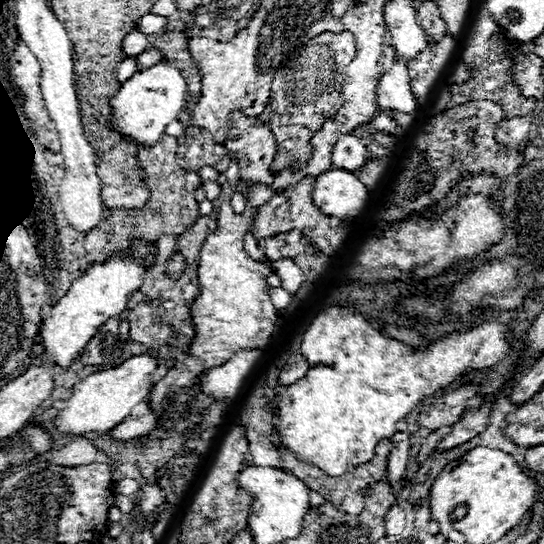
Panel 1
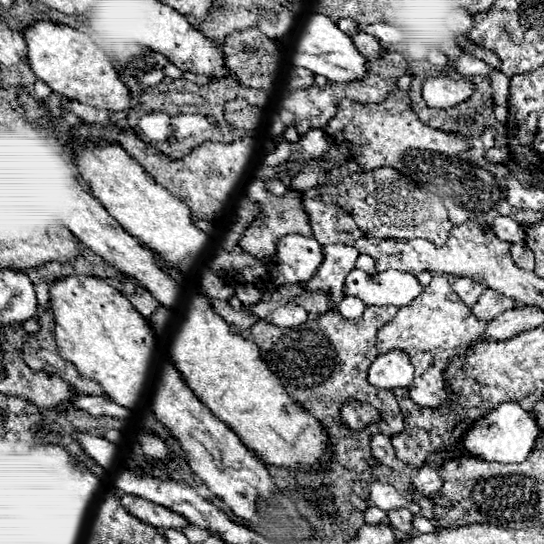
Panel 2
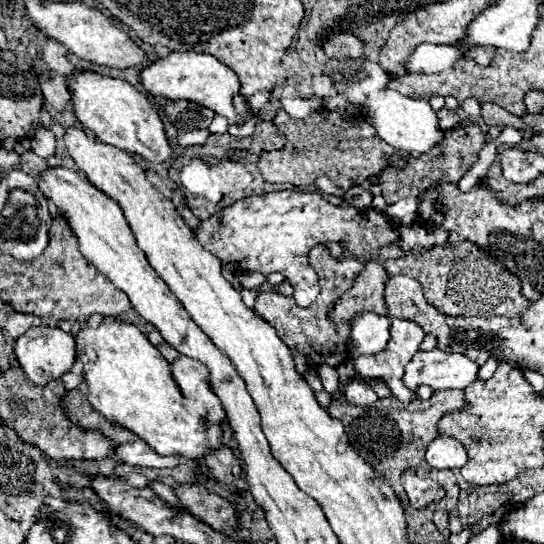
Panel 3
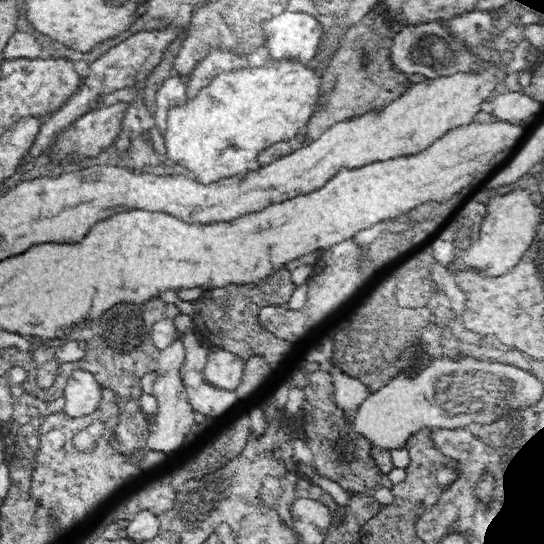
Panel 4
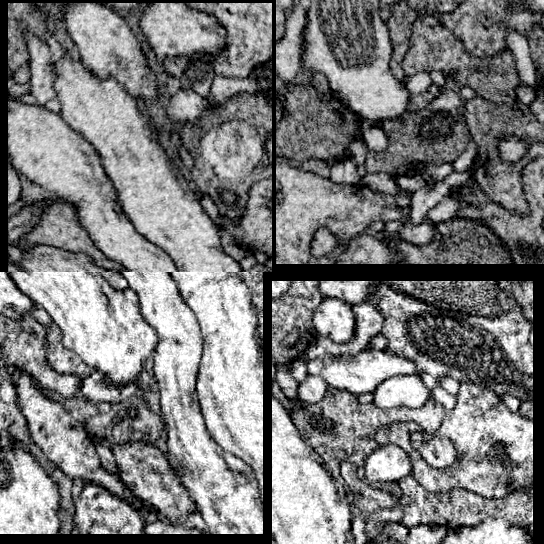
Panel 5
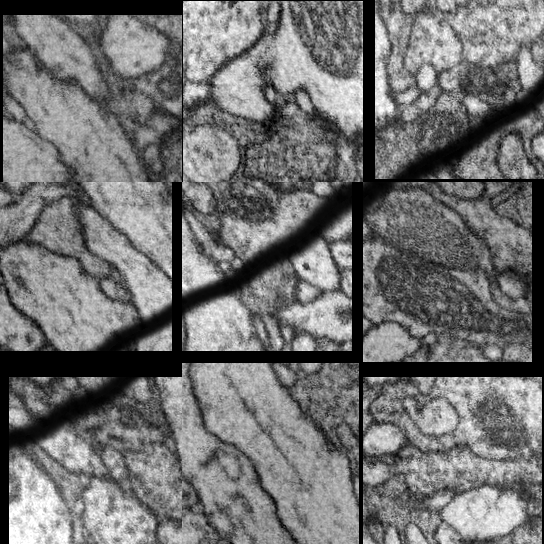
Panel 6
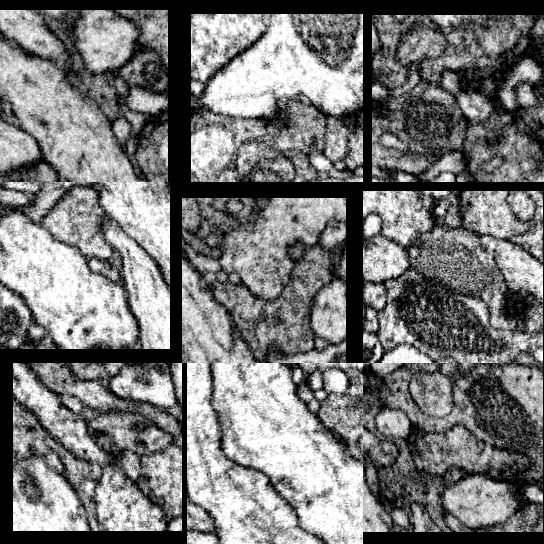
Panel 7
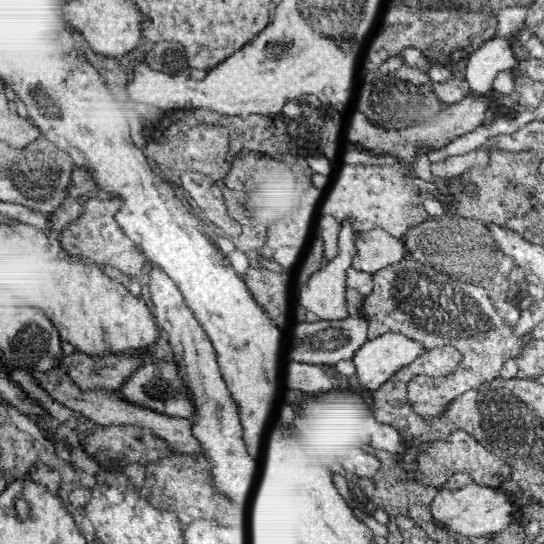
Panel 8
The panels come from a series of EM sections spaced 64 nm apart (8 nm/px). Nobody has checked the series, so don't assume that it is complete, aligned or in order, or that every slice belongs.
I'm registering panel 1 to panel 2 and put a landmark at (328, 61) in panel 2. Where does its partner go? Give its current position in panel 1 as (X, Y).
(156, 112)

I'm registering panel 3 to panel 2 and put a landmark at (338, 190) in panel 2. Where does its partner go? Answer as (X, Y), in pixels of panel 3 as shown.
(413, 263)

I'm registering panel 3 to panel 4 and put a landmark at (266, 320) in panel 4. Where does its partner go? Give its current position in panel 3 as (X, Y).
(307, 304)

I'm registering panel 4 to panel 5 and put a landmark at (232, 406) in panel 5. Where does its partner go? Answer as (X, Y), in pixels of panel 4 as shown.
(137, 243)

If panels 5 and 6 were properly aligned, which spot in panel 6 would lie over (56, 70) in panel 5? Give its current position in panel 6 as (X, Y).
(24, 88)

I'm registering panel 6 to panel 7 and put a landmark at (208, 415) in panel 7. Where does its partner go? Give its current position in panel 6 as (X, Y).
(191, 387)

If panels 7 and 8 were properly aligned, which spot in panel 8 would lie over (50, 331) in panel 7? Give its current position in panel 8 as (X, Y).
(73, 347)

